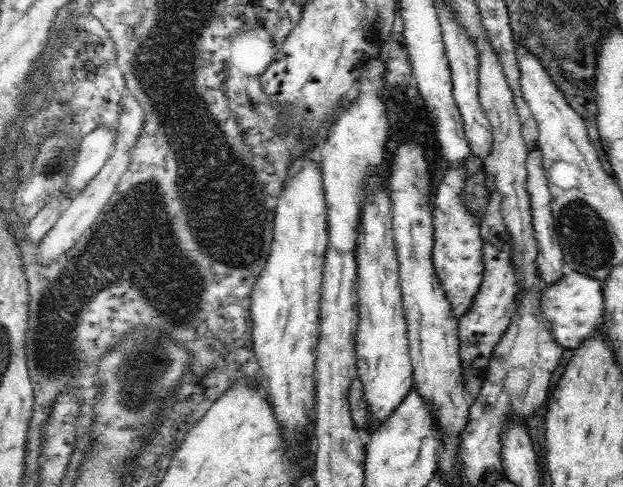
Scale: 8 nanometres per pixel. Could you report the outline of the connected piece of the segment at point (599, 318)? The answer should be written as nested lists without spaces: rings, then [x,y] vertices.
[[[573,271],[567,276],[554,282],[551,286],[544,286],[540,292],[540,311],[553,339],[566,349],[577,348],[589,338],[588,336],[603,322],[604,316],[604,298],[602,293],[601,282],[597,282],[595,278],[589,277],[587,274],[580,274]]]

